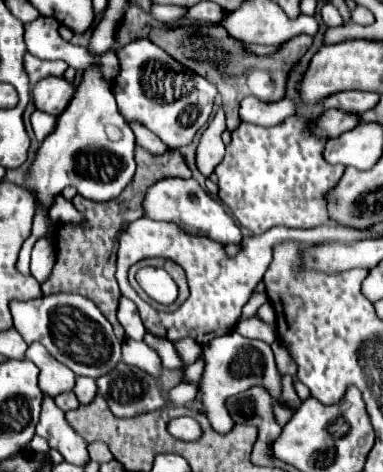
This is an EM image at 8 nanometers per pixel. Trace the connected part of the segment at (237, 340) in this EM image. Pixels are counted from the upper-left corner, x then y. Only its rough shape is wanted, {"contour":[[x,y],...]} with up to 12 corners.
{"contour":[[232,331],[202,349],[202,413],[216,433],[234,421],[228,397],[280,375],[264,341]]}

